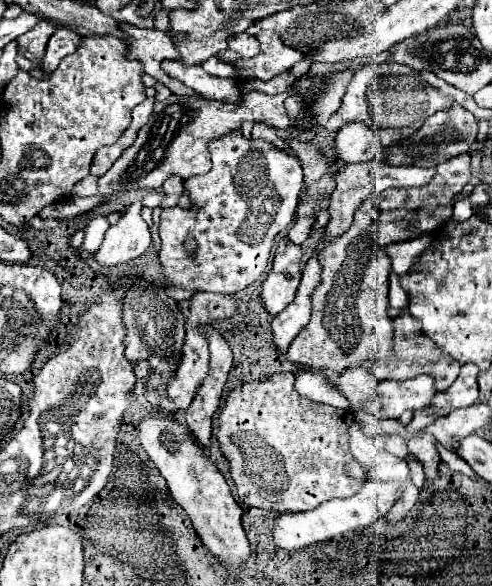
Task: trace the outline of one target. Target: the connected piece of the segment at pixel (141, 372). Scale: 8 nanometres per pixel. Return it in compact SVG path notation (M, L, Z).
M140 359L140 361L134 365L134 375L136 375L144 385L146 385L146 381L148 381L150 373L152 373L152 369L150 369L150 365L148 365L146 359Z

